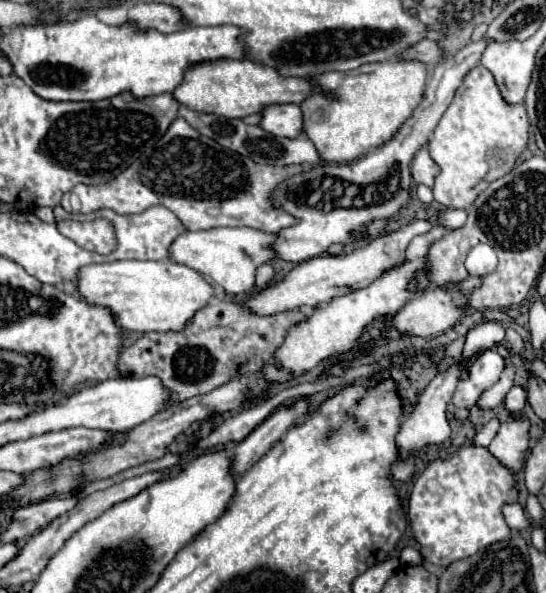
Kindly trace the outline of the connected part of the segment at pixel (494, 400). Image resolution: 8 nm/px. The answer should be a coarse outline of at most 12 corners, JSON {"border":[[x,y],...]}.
{"border":[[505,360],[499,380],[483,390],[475,406],[495,410],[513,388],[515,366]]}

